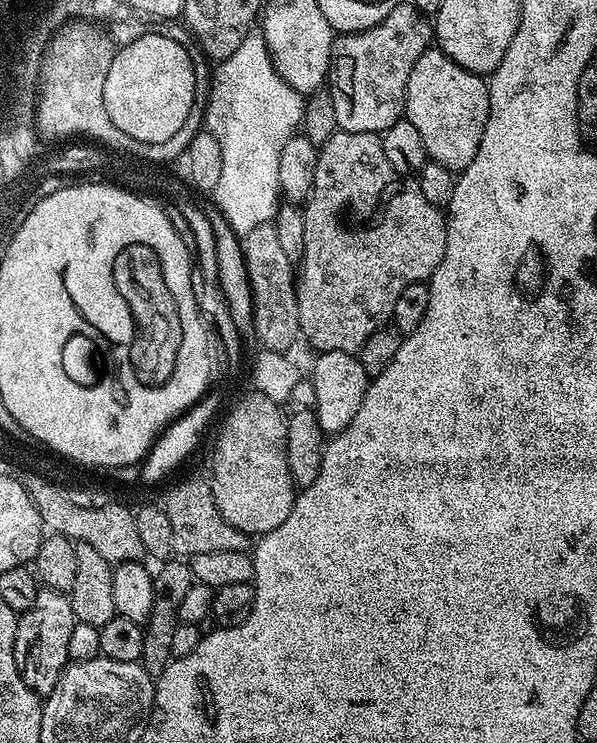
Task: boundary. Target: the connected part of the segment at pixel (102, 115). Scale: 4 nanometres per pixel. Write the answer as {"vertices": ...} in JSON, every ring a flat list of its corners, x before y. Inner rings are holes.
{"vertices":[[80,21,70,25,61,23,61,28,48,40,51,51,44,65,43,97,37,104,40,108,40,128,46,137,60,136,60,132,92,132,116,148,132,148,132,152,143,151,147,145,122,134,104,109,104,83,110,70,108,64,108,40,96,36,92,28,80,28]]}

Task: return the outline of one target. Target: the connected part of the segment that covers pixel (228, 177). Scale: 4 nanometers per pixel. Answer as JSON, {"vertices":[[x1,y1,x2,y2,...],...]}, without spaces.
{"vertices":[[256,30,244,39,234,54,230,54,230,58,219,61,215,68,212,89,208,92,206,124,207,131,212,132,214,138,218,138,218,146,222,146,222,178,218,178,218,186,214,190,214,207,222,210,226,222,230,222,237,234,243,234,254,230,254,226,262,226,276,219,276,210,282,203,278,157,282,154,282,146,286,146,288,139,297,135,301,127,305,97,280,77,263,35]]}

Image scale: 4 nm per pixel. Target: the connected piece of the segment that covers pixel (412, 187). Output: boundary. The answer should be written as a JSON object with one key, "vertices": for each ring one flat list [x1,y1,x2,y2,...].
{"vertices":[[342,132,336,133,325,144,319,145,314,170,312,193,303,205,304,221,306,222,306,246,302,250,302,258,298,261,298,279,296,282,296,297,298,298,298,322,300,335,317,353,350,352,359,353,360,347,374,334,374,330,385,327,391,321,394,302,398,302,398,294,411,284,423,284,432,279,434,270,442,262,446,254,446,230,448,221,445,213,435,204,431,204,422,194,419,183,415,179,405,178,386,162,383,139,374,132]]}

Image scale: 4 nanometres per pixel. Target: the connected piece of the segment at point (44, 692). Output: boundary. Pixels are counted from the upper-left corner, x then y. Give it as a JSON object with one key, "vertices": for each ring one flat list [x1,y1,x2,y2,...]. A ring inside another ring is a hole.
{"vertices":[[47,587,40,591,38,598,34,598,34,606,30,606,30,610,19,613,14,634,14,658,20,677,37,696,46,698,50,695,58,678,68,667,70,633,77,622,71,599,65,593]]}

